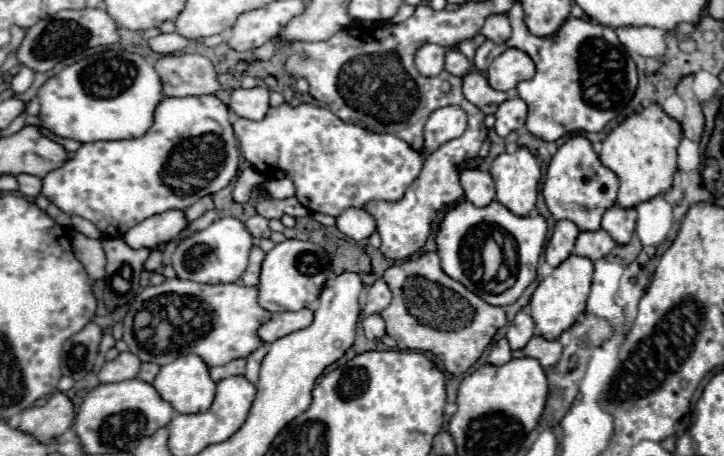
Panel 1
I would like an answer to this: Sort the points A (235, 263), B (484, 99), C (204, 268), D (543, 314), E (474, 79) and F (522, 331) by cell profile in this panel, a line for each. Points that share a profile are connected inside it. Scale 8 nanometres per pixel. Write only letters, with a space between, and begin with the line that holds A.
A C
B E
D
F

